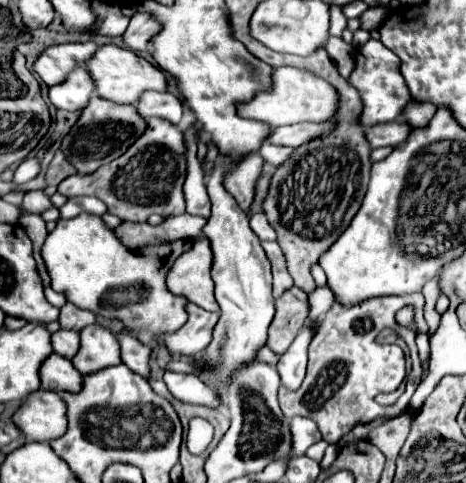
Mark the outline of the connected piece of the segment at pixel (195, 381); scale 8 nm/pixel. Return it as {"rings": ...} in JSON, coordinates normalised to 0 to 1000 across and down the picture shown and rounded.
{"rings":[[[356,768],[348,785],[352,785],[361,810],[395,834],[442,839],[451,847],[468,847],[476,839],[476,826],[468,822],[468,814],[459,814],[459,805],[451,805],[451,797],[442,797],[438,789],[429,789],[425,781],[416,781],[408,772]]]}

